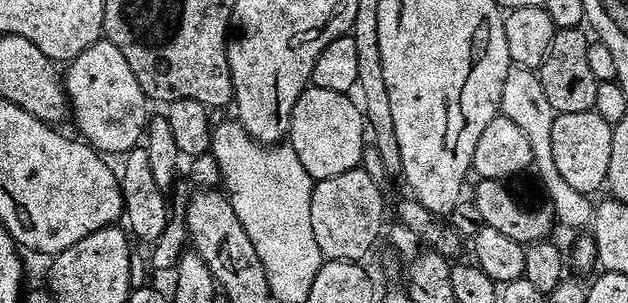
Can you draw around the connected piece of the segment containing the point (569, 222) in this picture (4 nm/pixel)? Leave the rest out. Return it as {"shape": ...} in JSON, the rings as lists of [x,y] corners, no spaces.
{"shape":[[[511,67],[506,76],[504,91],[502,92],[501,116],[512,119],[524,135],[528,135],[528,143],[532,143],[532,155],[534,156],[533,168],[538,169],[538,177],[550,196],[549,208],[554,210],[554,219],[559,226],[567,225],[570,229],[581,230],[581,225],[589,226],[592,221],[592,201],[587,194],[568,187],[556,171],[556,162],[552,159],[552,123],[556,116],[554,108],[544,99],[544,87],[540,87],[540,79],[533,69],[520,69]]]}

